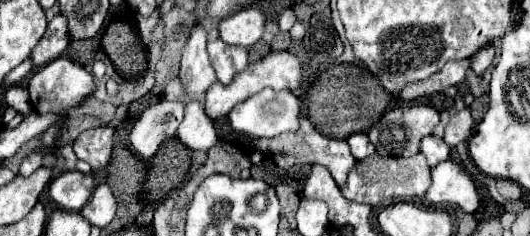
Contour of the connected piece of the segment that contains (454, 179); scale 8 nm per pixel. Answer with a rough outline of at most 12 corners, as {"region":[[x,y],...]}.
{"region":[[458,161],[432,169],[426,199],[474,213],[480,205],[470,173]]}

